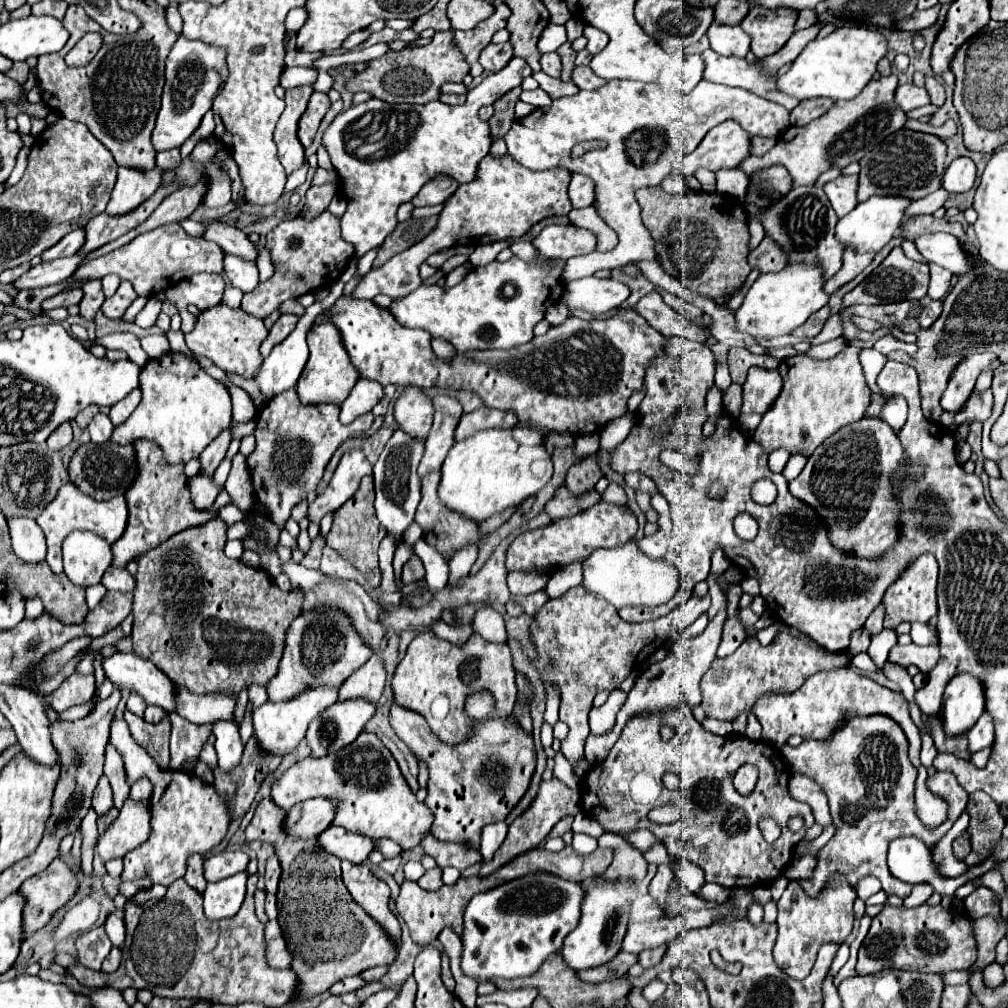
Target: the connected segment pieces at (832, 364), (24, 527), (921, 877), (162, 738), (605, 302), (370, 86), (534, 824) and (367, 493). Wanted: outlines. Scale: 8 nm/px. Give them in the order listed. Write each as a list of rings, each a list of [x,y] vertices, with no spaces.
[[[846,345],[836,357],[820,361],[820,359],[812,359],[808,355],[794,355],[788,359],[780,361],[778,373],[782,375],[784,387],[780,391],[780,395],[776,397],[774,405],[762,415],[762,421],[754,433],[754,439],[762,445],[762,449],[766,453],[772,453],[776,449],[786,449],[790,455],[804,455],[810,457],[812,451],[830,435],[834,435],[834,431],[838,431],[840,427],[860,421],[862,417],[866,417],[866,409],[870,405],[870,389],[866,385],[864,379],[864,371],[860,365],[860,347],[852,347]]]
[[[16,517],[8,519],[10,541],[16,557],[26,563],[40,563],[46,557],[46,543],[40,527],[30,517]]]
[[[898,837],[888,847],[888,869],[890,873],[910,885],[926,883],[932,885],[940,895],[954,895],[954,891],[966,881],[980,877],[992,869],[996,862],[987,859],[981,866],[973,867],[956,879],[944,879],[936,873],[930,861],[930,849],[916,837]]]
[[[124,711],[124,719],[128,723],[128,729],[132,731],[132,739],[136,739],[136,743],[140,743],[140,747],[144,747],[152,759],[156,759],[156,763],[160,767],[168,767],[168,735],[170,735],[170,721],[168,717],[164,717],[158,725],[150,725],[146,723],[142,717],[132,715],[130,711]]]
[[[584,277],[566,283],[562,303],[568,309],[582,309],[588,313],[606,313],[620,307],[630,295],[630,289],[616,279]]]
[[[438,31],[434,33],[432,41],[418,49],[402,49],[402,51],[388,51],[386,55],[368,61],[368,69],[362,73],[356,73],[356,77],[346,85],[352,93],[368,91],[374,97],[386,101],[386,103],[418,103],[424,105],[428,101],[438,99],[440,85],[448,81],[462,83],[462,79],[468,75],[470,67],[456,47],[452,39],[452,31]]]
[[[556,777],[550,779],[550,781],[544,781],[540,785],[540,793],[536,797],[536,801],[532,803],[532,807],[520,815],[508,829],[508,837],[506,841],[502,843],[502,847],[496,851],[494,859],[490,863],[482,863],[482,869],[480,869],[480,875],[478,877],[484,877],[484,875],[492,875],[492,871],[496,871],[496,867],[502,867],[504,863],[510,863],[512,859],[520,857],[522,853],[530,851],[530,849],[536,849],[544,839],[546,835],[552,831],[552,827],[566,815],[576,815],[578,811],[582,809],[582,797],[580,797],[580,791],[574,791],[574,789],[568,789],[562,781],[558,781]]]
[[[368,475],[368,477],[362,479],[356,495],[352,499],[348,499],[348,503],[344,503],[334,513],[332,529],[326,537],[326,545],[330,545],[344,559],[348,559],[356,569],[360,569],[372,587],[378,587],[380,585],[378,545],[384,539],[384,535],[386,535],[386,531],[384,531],[384,527],[380,525],[380,521],[376,519],[376,513],[374,513],[374,485],[372,485],[372,477]]]

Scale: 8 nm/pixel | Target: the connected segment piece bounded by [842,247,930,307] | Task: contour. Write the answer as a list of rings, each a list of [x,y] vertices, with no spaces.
[[[894,247],[890,255],[850,293],[844,295],[842,305],[850,307],[854,303],[866,303],[866,305],[884,305],[884,303],[898,303],[898,301],[920,301],[930,283],[930,269],[926,263],[916,263],[908,259],[902,251],[902,247]]]

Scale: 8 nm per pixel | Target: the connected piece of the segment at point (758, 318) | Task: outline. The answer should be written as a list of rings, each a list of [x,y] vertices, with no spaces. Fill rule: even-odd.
[[[820,263],[806,265],[786,265],[778,273],[760,275],[754,285],[748,289],[744,303],[736,311],[736,327],[752,337],[778,337],[790,335],[796,327],[800,327],[812,313],[824,307],[830,299],[830,293],[824,291],[824,269]]]

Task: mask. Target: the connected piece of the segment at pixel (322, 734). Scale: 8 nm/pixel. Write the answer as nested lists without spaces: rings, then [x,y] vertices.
[[[366,699],[336,701],[332,707],[324,709],[306,731],[312,755],[330,755],[354,743],[374,713],[376,705]]]

